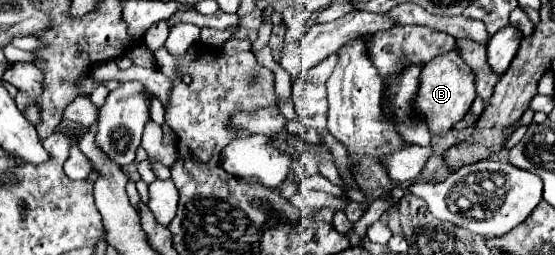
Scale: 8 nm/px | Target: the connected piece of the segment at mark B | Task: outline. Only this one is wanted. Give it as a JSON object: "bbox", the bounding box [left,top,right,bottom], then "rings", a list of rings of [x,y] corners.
{"bbox":[416,47,476,135],"rings":[[[456,47],[448,53],[440,53],[438,57],[434,57],[432,61],[428,61],[424,65],[424,73],[420,75],[420,97],[416,97],[416,109],[420,109],[420,113],[424,113],[424,119],[428,121],[432,135],[442,135],[456,121],[460,121],[468,113],[474,97],[476,97],[476,73],[466,65],[466,61],[460,57],[460,51]]]}

